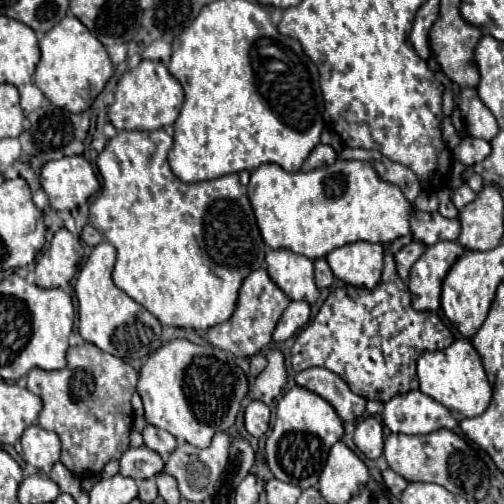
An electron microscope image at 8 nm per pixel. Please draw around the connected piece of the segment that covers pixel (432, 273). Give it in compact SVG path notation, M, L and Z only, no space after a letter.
M439 241L425 249L409 273L413 309L437 311L441 307L441 283L459 255L463 247L453 241Z

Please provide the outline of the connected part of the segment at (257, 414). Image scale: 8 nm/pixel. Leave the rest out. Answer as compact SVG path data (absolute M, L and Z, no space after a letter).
M251 401L245 409L245 429L253 437L263 437L269 429L271 411L263 401Z

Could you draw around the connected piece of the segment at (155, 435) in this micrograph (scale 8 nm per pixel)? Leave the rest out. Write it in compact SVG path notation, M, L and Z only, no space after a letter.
M147 425L143 429L143 441L145 441L145 445L149 449L157 451L161 457L171 455L175 451L175 447L177 447L177 441L175 441L175 437L171 433L167 433L163 429L157 429L153 425Z

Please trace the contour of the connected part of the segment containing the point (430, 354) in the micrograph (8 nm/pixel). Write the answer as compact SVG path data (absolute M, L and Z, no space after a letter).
M459 339L441 351L425 351L417 359L417 375L421 391L439 401L441 405L445 405L449 411L453 411L453 417L457 421L481 415L487 409L493 395L481 357L473 349L469 339Z

